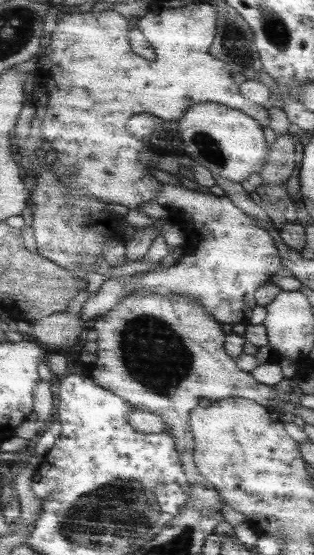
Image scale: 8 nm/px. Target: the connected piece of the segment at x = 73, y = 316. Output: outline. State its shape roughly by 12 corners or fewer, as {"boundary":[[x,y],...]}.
{"boundary":[[83,290],[69,312],[31,320],[29,338],[51,350],[75,346],[87,332]]}

